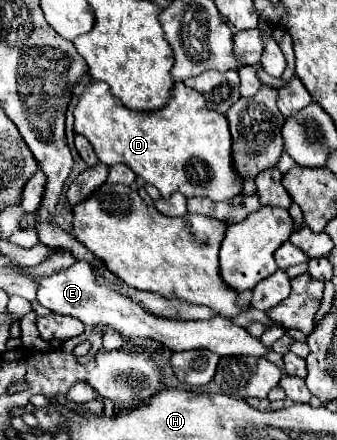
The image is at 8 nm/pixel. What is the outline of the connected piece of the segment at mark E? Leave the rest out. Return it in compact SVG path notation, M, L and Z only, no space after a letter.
M75 261L75 265L53 273L49 277L35 279L37 283L37 301L47 307L53 313L59 315L71 315L79 321L83 321L85 331L80 339L90 340L92 343L89 352L78 358L79 363L85 365L93 359L95 353L102 347L102 336L94 330L97 323L109 325L115 331L119 331L123 337L143 337L143 339L153 339L167 347L169 351L189 351L189 349L211 349L213 353L227 357L227 355L253 355L253 357L265 357L269 351L267 347L261 345L259 339L251 337L247 329L233 325L225 317L213 317L207 321L173 321L173 319L161 319L153 317L143 305L137 305L131 297L123 295L121 291L99 285L95 279L93 269L85 261Z

